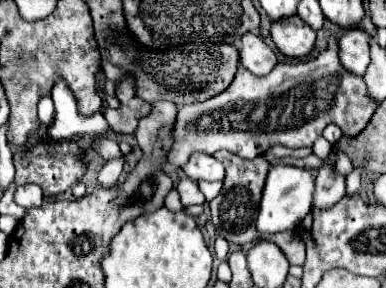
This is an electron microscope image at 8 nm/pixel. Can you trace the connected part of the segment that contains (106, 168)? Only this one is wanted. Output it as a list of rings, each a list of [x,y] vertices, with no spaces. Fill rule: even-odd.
[[[111,159],[111,161],[107,161],[105,165],[103,165],[103,169],[99,171],[99,177],[97,177],[97,185],[99,187],[113,187],[113,185],[117,185],[117,179],[119,179],[119,175],[121,175],[121,171],[123,171],[123,159]]]

